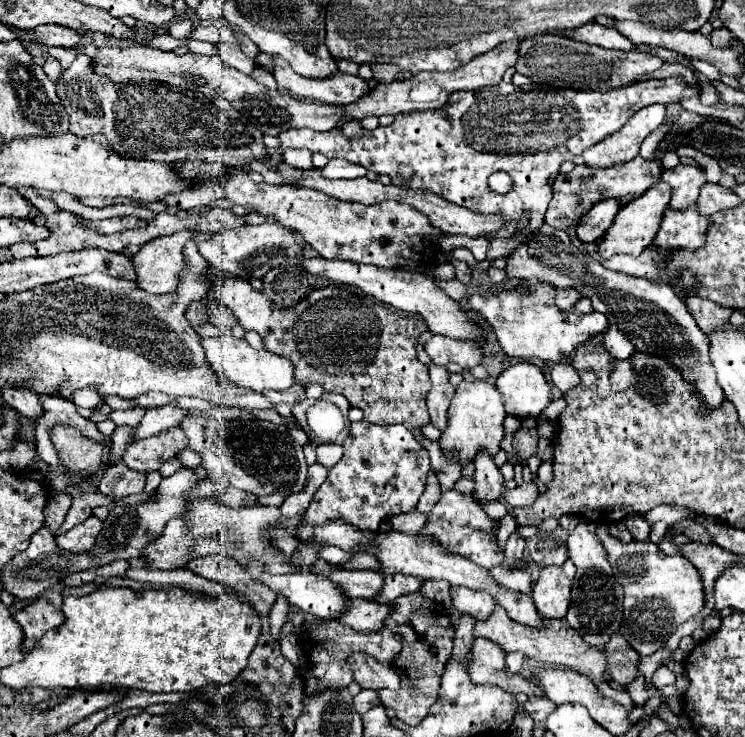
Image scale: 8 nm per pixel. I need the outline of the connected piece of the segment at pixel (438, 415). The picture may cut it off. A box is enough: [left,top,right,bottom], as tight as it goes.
[427,384,455,432]

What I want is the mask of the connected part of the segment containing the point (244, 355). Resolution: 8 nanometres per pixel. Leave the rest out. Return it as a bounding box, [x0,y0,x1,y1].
[201,336,295,392]

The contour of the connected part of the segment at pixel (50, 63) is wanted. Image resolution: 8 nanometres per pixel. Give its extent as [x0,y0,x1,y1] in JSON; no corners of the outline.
[45,56,61,82]

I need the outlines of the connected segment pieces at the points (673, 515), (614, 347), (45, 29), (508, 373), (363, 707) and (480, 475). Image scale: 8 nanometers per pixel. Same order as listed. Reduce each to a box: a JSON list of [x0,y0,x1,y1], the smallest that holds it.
[[645,506,691,524],[603,326,635,358],[35,24,83,48],[497,362,551,418],[353,690,379,714],[475,450,503,500]]

